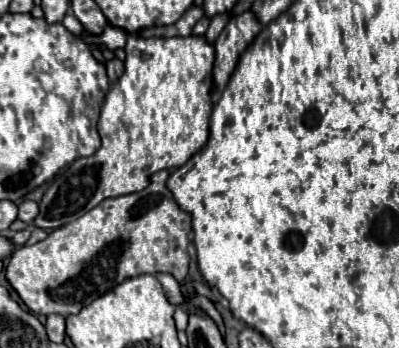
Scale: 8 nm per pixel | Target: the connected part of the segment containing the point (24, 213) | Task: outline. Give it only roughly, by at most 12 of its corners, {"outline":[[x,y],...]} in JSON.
{"outline":[[22,201],[18,205],[18,219],[32,223],[38,215],[38,203]]}

